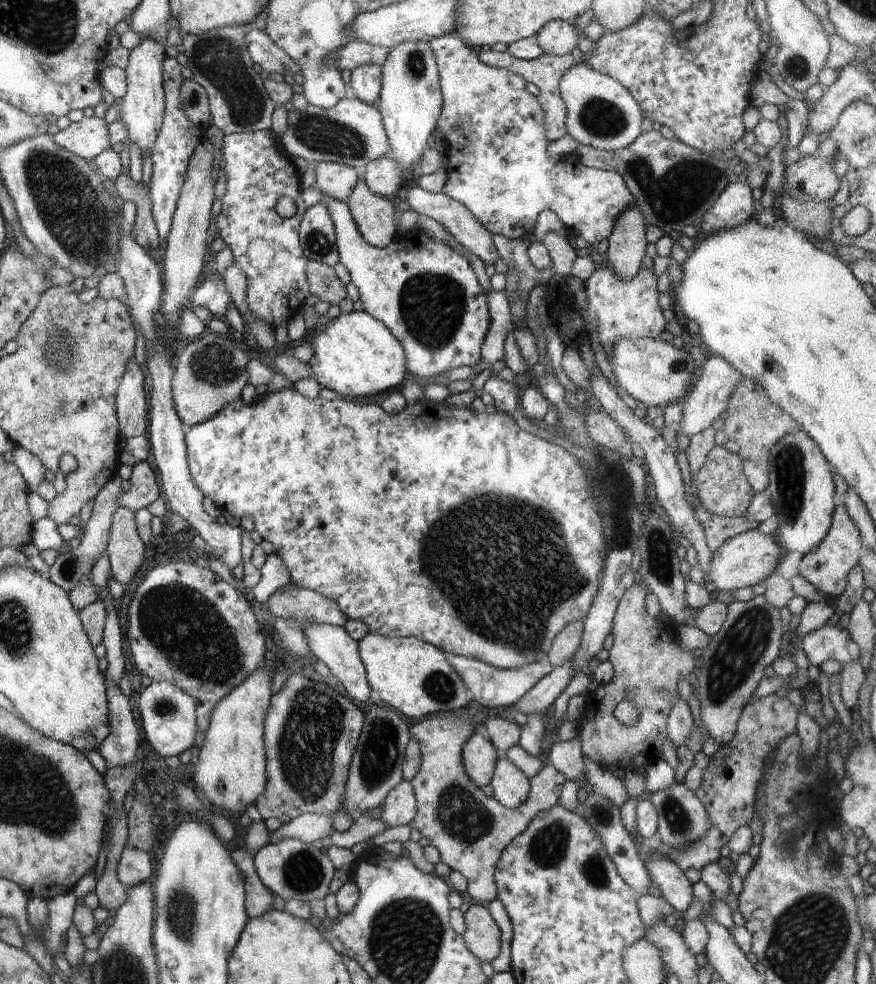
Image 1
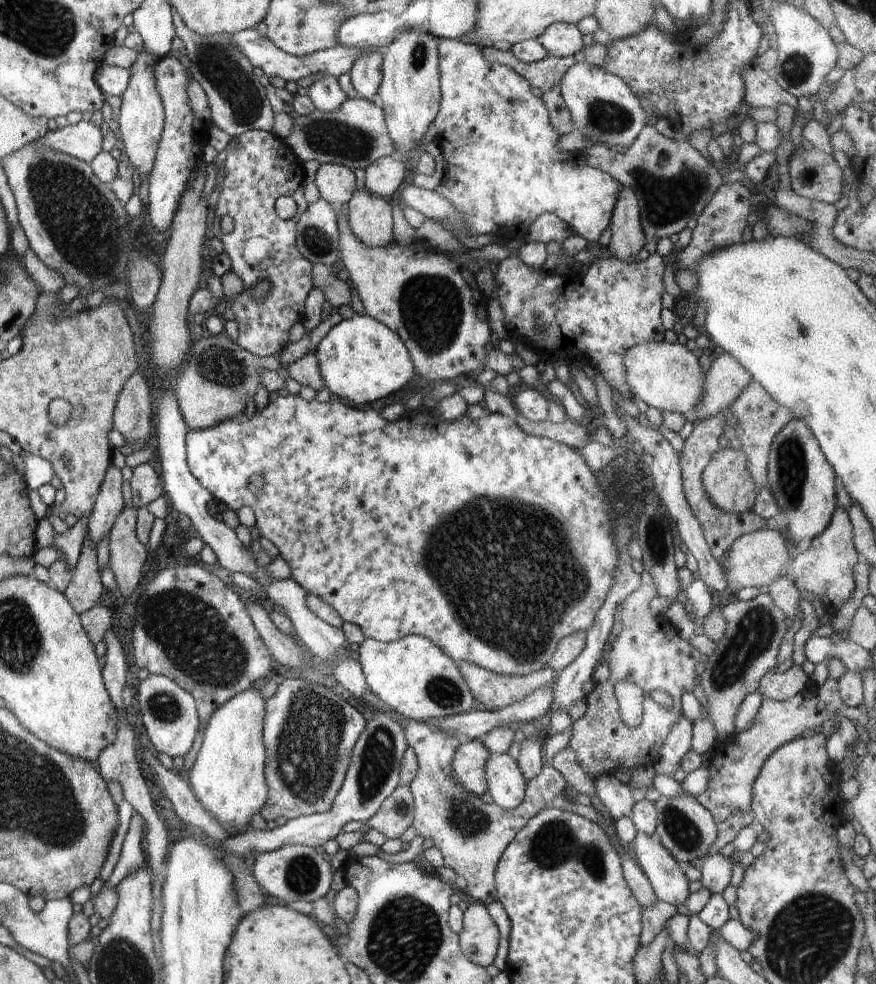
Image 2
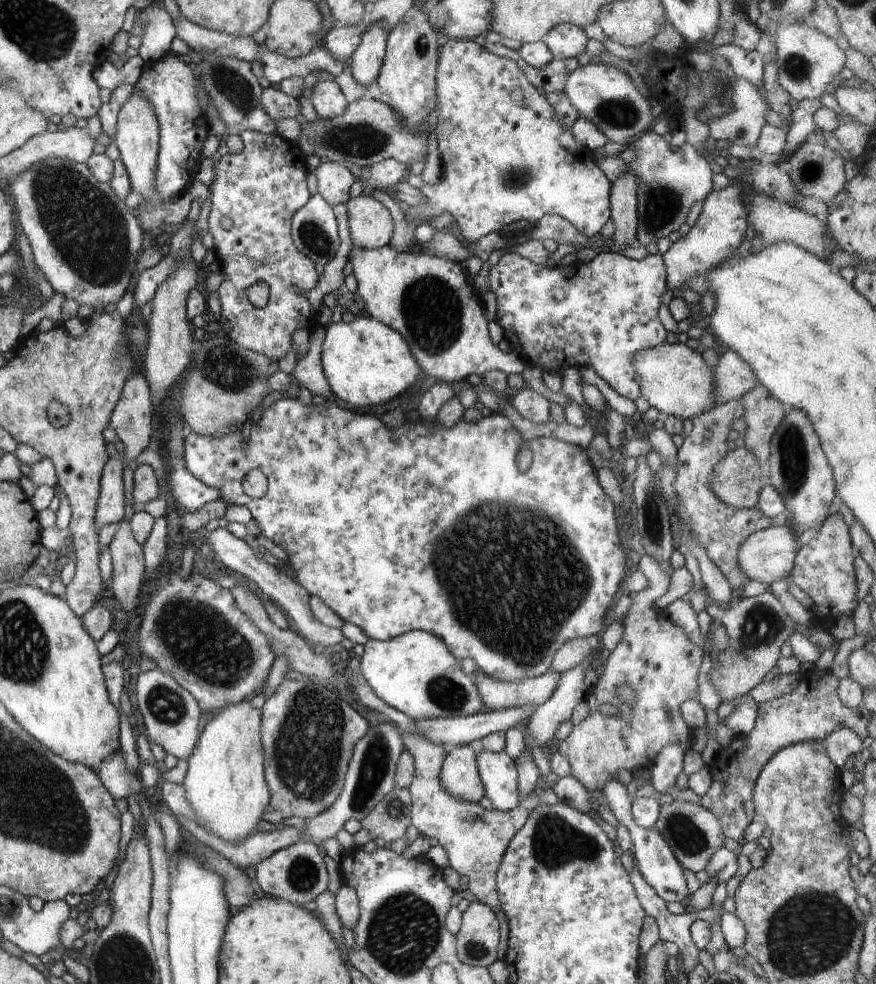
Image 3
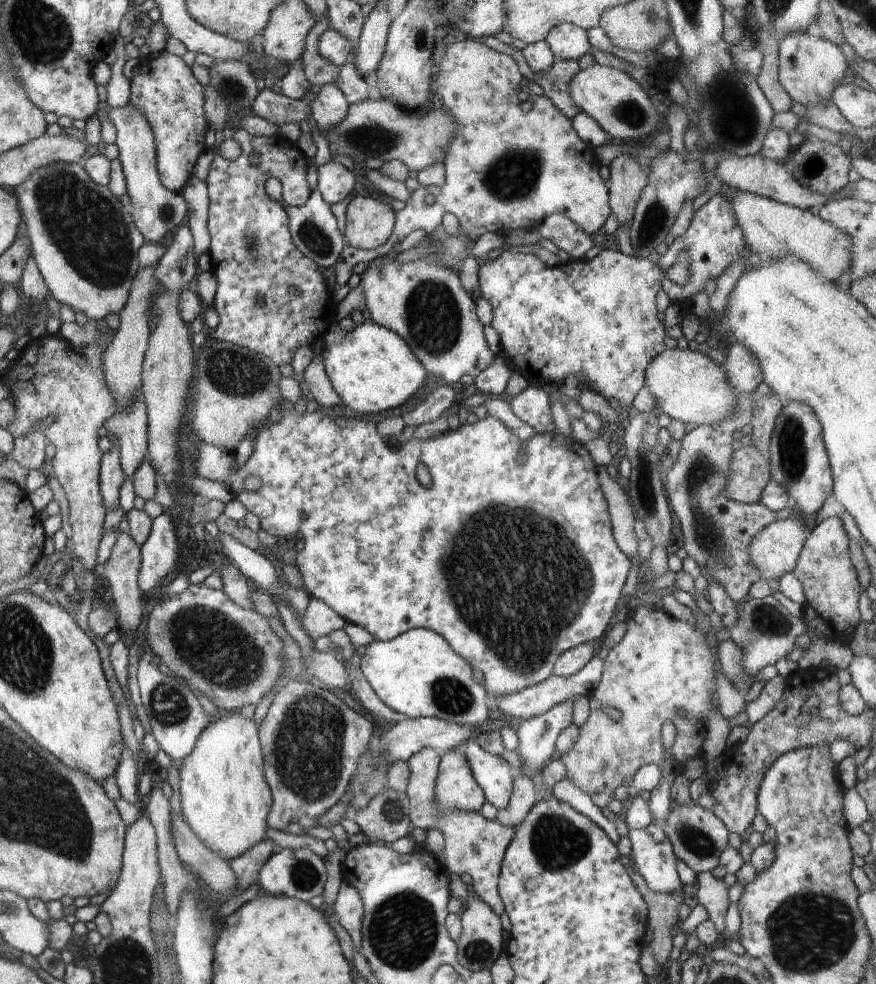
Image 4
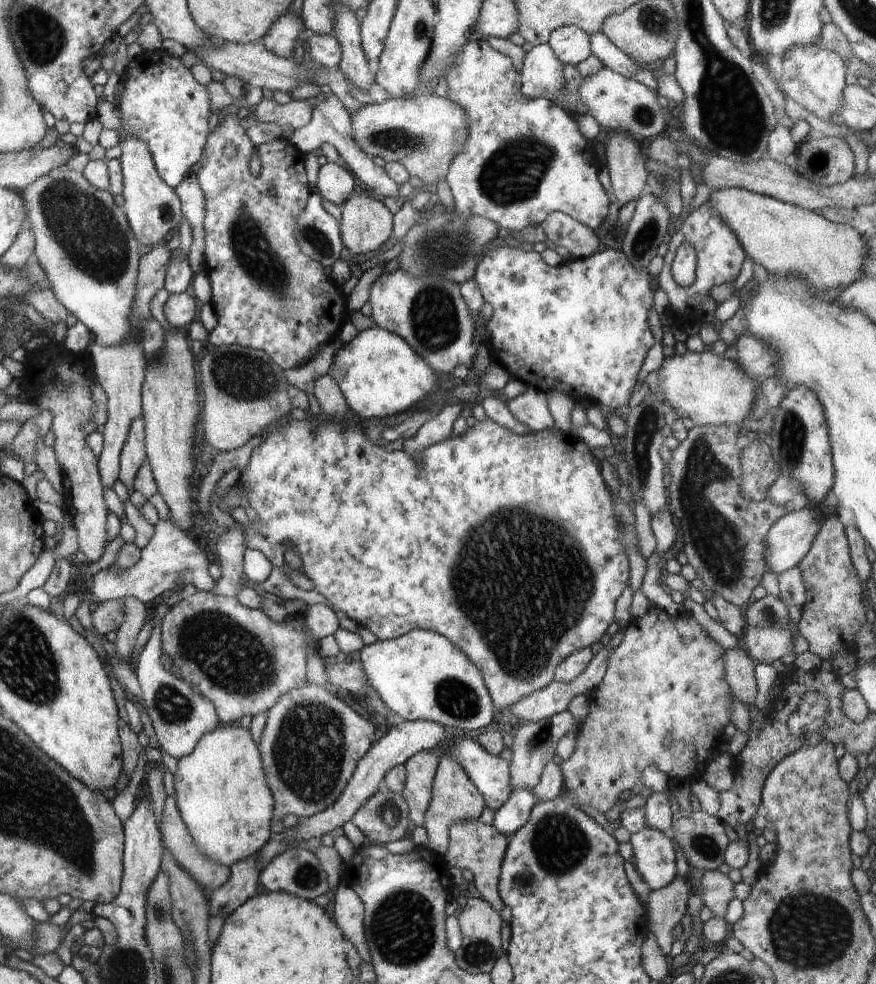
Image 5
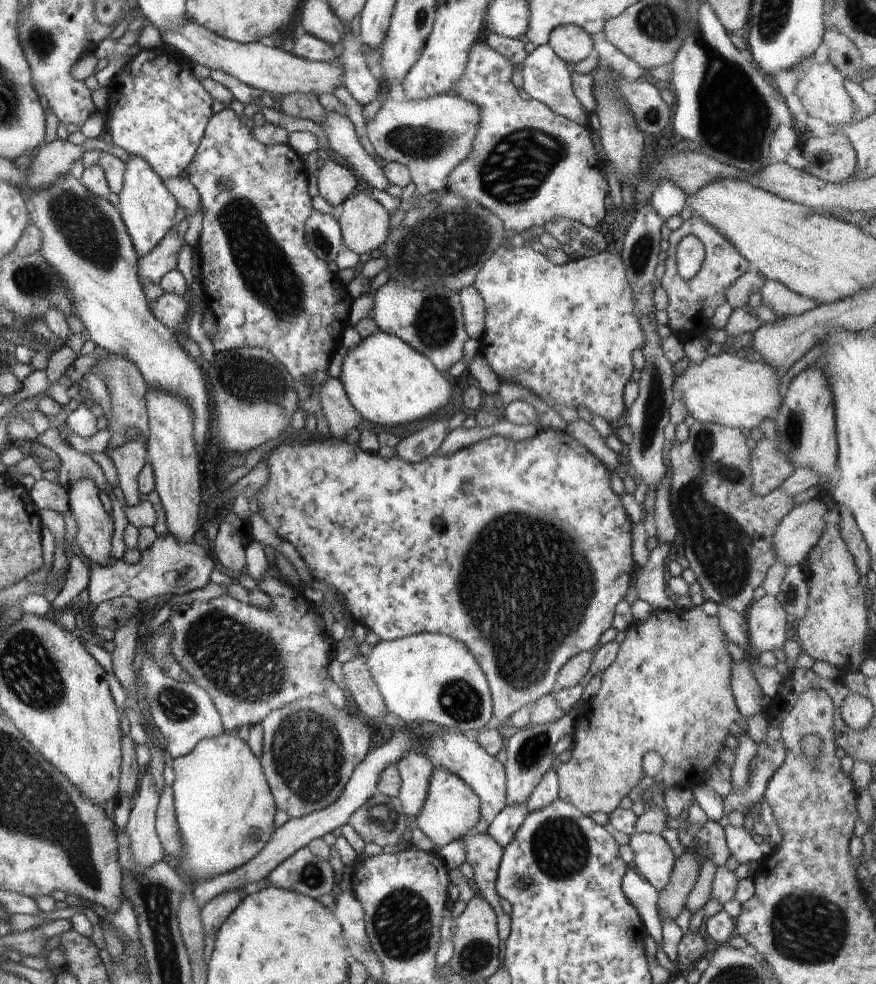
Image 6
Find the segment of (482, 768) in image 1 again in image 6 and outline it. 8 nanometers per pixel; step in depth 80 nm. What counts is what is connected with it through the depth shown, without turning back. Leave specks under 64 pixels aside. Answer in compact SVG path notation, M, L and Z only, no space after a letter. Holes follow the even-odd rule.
M434 769L430 777L426 800L411 823L413 827L420 828L440 851L449 842L465 837L469 830L478 824L481 819L480 808L481 800L462 779L446 769Z

